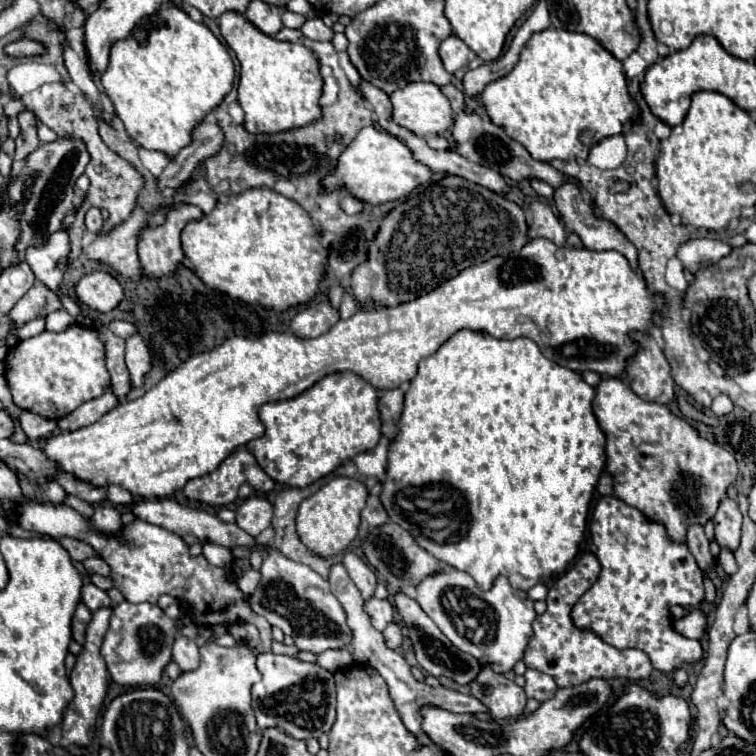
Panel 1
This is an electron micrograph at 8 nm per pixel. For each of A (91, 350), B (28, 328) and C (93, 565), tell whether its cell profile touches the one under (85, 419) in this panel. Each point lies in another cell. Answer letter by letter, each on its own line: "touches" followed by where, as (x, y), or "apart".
A: touches (84, 402)
B: apart
C: apart

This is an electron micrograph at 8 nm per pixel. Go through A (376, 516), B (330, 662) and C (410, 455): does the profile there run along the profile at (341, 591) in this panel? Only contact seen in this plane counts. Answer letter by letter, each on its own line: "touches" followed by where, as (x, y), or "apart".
A: apart
B: touches (350, 655)
C: apart

